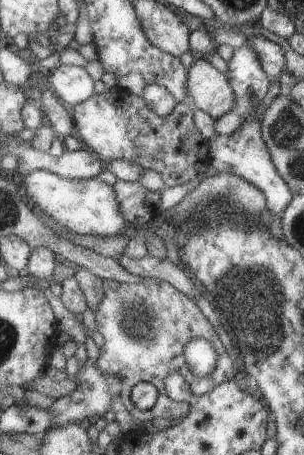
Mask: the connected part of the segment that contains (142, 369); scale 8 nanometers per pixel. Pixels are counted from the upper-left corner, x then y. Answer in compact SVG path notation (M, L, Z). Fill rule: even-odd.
M142 279L136 284L104 280L102 291L103 297L94 315L96 331L103 337L103 345L99 348L95 364L104 374L120 377L122 391L119 398L136 423L141 424L155 417L163 417L174 423L189 412L187 402L175 402L164 389L164 378L170 372L177 371L186 380L194 397L208 393L222 382L233 381L237 371L234 362L218 340L215 329L187 295L181 294L168 282L154 279ZM194 338L208 340L216 352L217 361L211 374L195 376L184 359L184 346ZM140 381L148 381L157 389L156 402L144 411L138 410L130 401L130 389Z

